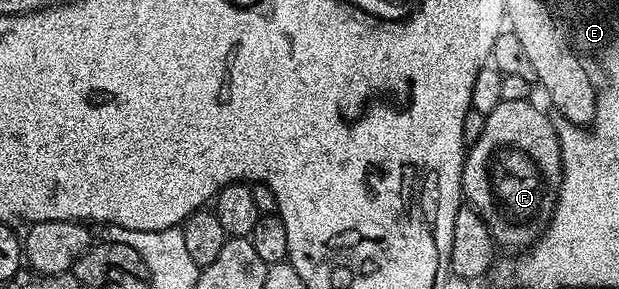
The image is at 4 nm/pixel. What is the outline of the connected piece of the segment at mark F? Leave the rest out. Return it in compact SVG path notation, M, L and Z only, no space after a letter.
M528 100L500 102L498 108L494 108L494 112L483 119L484 127L476 143L467 147L464 160L463 197L467 205L487 223L493 239L506 246L528 246L539 239L544 233L544 227L552 220L552 213L556 211L556 197L560 194L562 156L556 128L553 119L548 119L538 107L531 104Z

